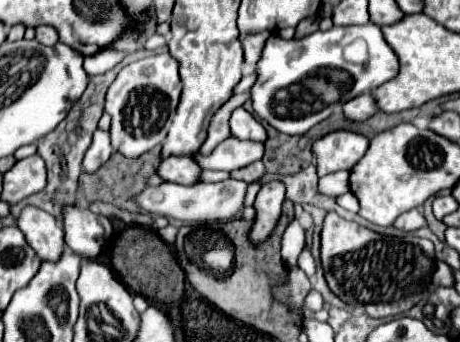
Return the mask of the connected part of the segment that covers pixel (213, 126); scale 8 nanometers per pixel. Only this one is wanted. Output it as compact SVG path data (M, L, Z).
M250 93L230 97L230 101L226 101L224 107L220 107L220 111L214 113L214 117L212 117L212 121L210 121L210 127L208 127L208 137L206 137L206 141L202 143L200 151L210 153L210 151L214 149L214 145L218 145L218 141L222 141L222 137L230 137L230 129L228 129L230 113L232 113L236 107L242 107L242 103L244 103L246 99L250 99Z

